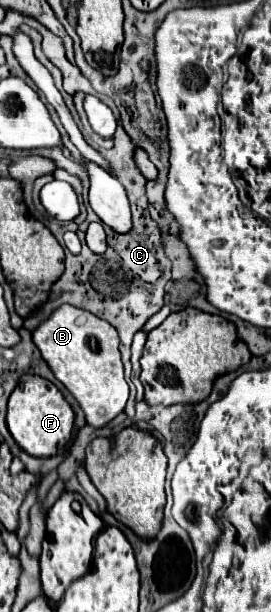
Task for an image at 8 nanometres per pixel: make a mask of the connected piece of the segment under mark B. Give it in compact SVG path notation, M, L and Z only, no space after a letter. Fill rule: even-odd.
M61 305L33 331L33 343L39 347L41 357L51 367L53 375L81 405L89 425L103 427L125 409L129 385L123 377L119 335L113 325L89 311L81 311L73 305Z

